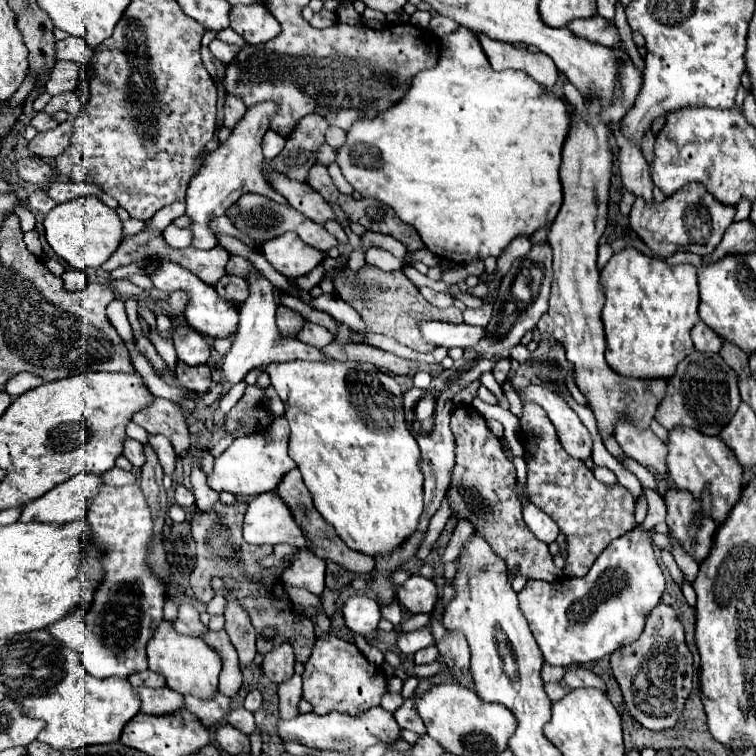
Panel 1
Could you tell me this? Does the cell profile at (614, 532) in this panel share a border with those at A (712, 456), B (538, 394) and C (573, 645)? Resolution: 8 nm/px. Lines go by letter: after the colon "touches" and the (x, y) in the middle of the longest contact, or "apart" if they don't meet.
A: apart
B: touches (554, 429)
C: touches (599, 554)

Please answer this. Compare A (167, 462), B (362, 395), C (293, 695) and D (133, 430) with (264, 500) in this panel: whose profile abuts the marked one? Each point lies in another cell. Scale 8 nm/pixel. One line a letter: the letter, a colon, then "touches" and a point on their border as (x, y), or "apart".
A: apart
B: apart
C: apart
D: apart

